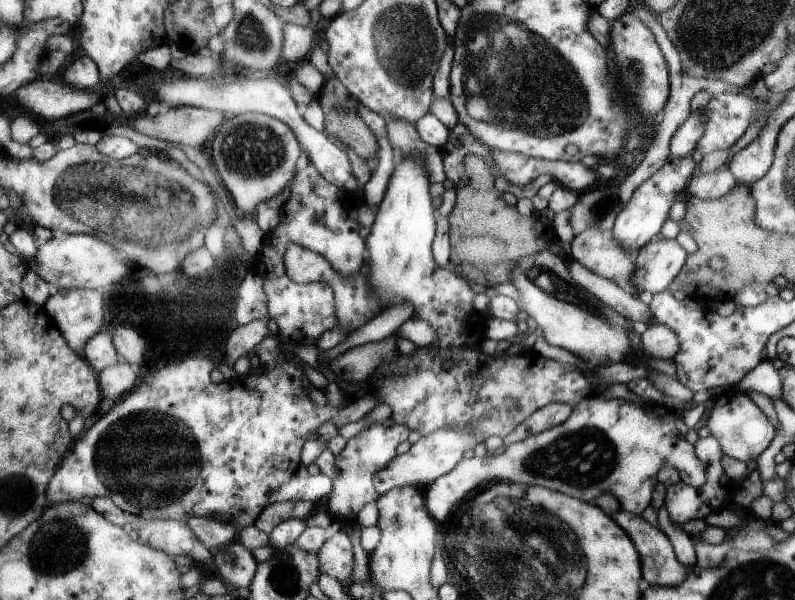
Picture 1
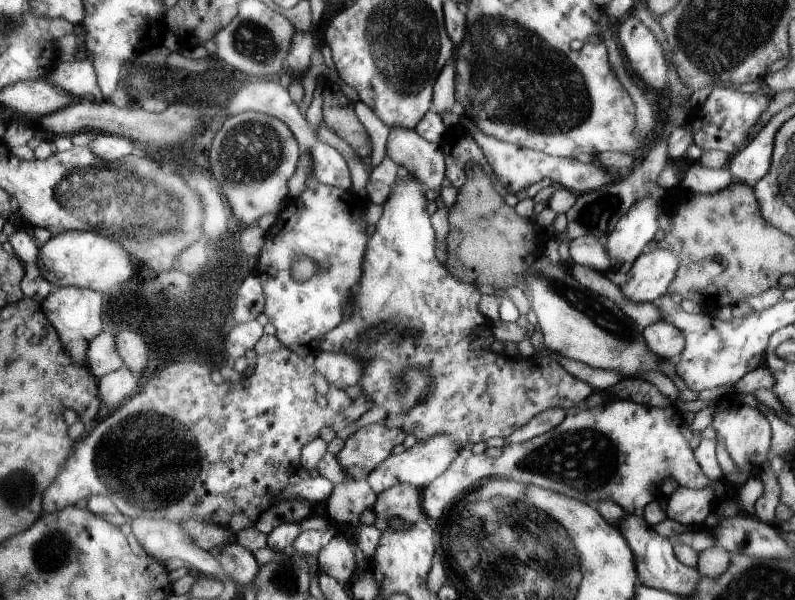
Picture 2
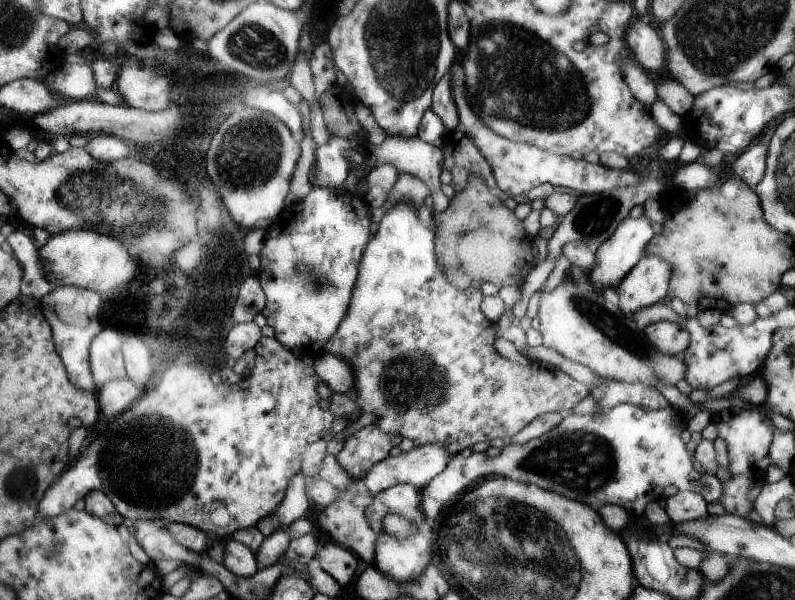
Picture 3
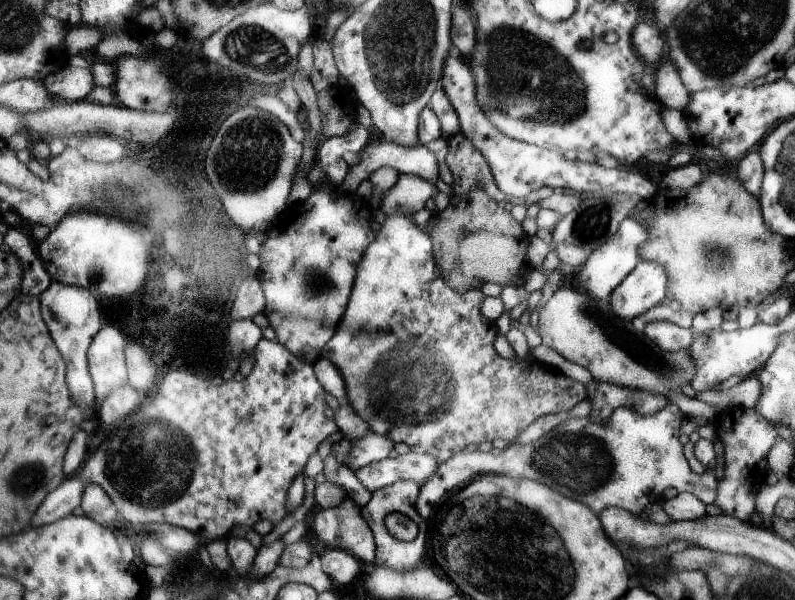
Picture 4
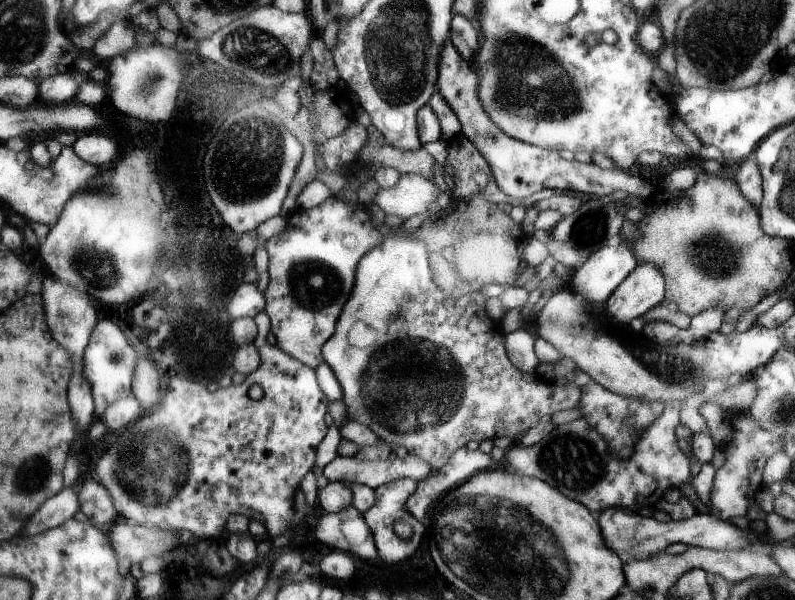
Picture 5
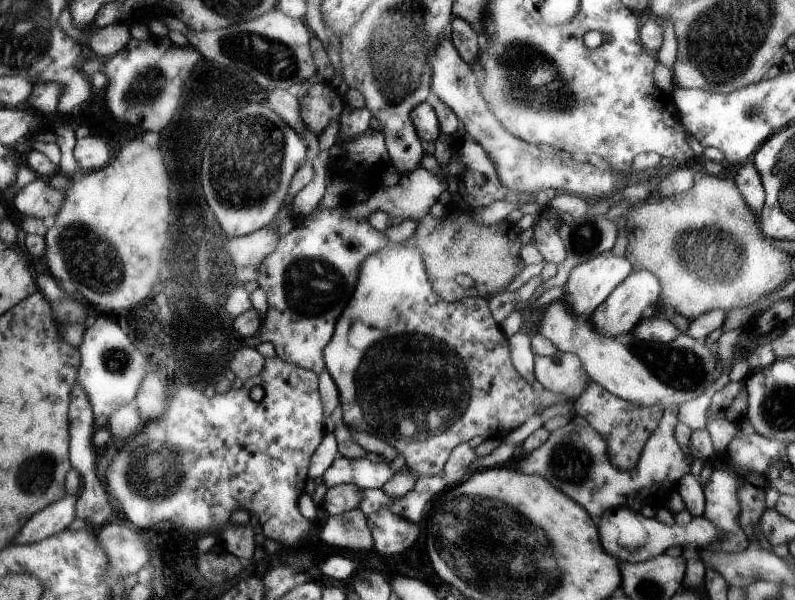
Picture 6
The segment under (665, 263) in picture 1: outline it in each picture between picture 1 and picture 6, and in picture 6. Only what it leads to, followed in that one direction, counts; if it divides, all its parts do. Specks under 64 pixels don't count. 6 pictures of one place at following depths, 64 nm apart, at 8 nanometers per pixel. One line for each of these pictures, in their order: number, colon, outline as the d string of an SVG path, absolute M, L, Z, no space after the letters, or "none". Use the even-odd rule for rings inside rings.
2: M647 248L643 254L625 268L623 296L635 304L647 304L663 296L675 280L681 266L681 256L667 248Z
3: M645 254L633 270L617 286L617 304L627 316L635 314L639 308L667 302L667 290L671 280L673 264L661 256Z
4: M641 260L637 268L609 294L613 312L629 322L639 314L665 302L667 272L661 264Z
5: M637 264L637 268L617 286L605 302L613 320L629 324L657 304L665 302L665 276L655 264Z
6: M647 268L633 270L629 274L629 278L625 278L625 282L621 282L613 290L613 294L609 294L609 298L605 298L605 302L601 302L601 306L591 312L593 328L599 330L603 334L603 338L615 338L619 334L629 334L635 328L635 324L643 316L647 316L649 310L653 310L657 306L657 302L661 300L661 292L663 292L663 286L661 286L661 280L657 274L653 274Z

